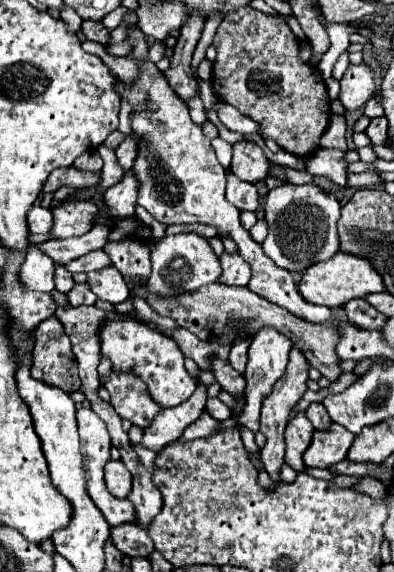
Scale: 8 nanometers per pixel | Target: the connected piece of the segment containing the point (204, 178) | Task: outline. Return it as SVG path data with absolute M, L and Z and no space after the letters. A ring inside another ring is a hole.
M133 28L127 38L133 44L133 56L141 58L143 64L139 68L139 80L127 88L123 82L119 82L119 94L127 98L133 106L131 114L131 126L137 138L139 138L139 154L133 164L133 172L139 178L139 198L137 204L143 206L155 220L161 224L213 224L221 230L221 234L229 232L239 248L239 254L251 264L251 282L249 290L255 294L267 298L269 302L283 306L291 314L309 320L309 322L323 322L331 318L331 308L327 306L315 306L303 300L299 294L299 288L295 286L295 280L291 272L275 266L271 258L265 256L261 250L261 244L253 242L249 232L239 222L239 210L227 202L225 198L225 168L219 164L215 150L211 142L203 136L201 126L197 126L185 102L169 88L165 76L153 62L147 62L147 50L149 44L145 42L145 36L141 30Z

